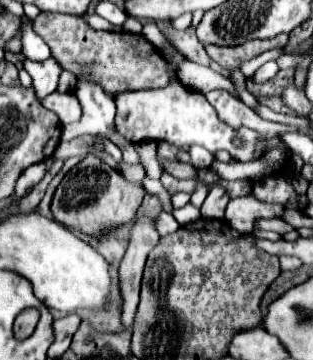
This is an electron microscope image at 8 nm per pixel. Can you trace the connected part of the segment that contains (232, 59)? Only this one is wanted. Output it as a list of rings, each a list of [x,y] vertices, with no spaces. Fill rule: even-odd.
[[[281,33],[273,39],[253,39],[253,41],[245,41],[243,45],[237,45],[237,47],[221,47],[219,53],[209,53],[209,57],[227,71],[239,71],[239,65],[243,61],[249,61],[249,59],[261,55],[263,51],[269,51],[275,47],[285,47],[285,45],[287,45],[287,35]]]

